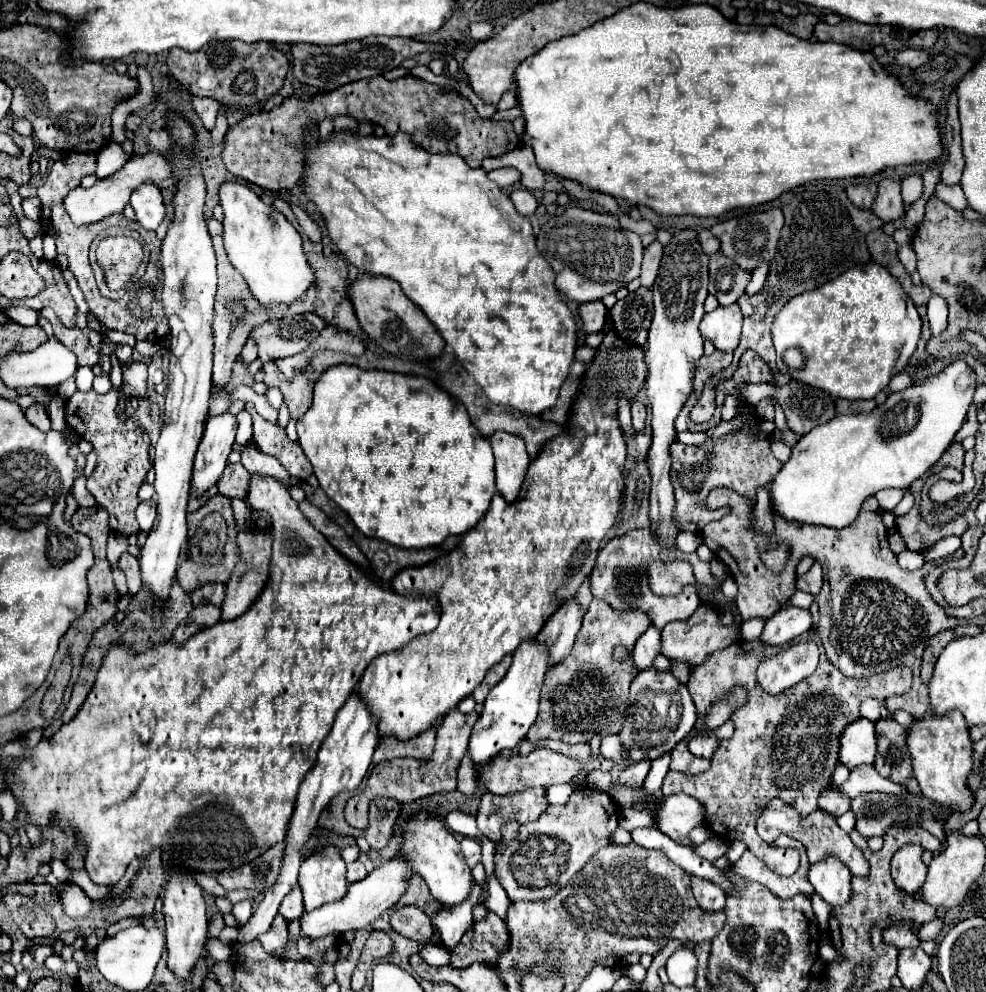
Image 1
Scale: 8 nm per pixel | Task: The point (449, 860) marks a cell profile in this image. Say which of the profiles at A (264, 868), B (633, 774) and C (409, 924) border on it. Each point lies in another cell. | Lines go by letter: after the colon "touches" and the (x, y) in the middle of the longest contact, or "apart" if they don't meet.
A: apart
B: apart
C: apart

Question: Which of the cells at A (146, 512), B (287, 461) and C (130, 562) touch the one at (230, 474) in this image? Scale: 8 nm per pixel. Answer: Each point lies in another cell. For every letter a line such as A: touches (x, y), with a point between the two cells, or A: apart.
A: apart
B: apart
C: apart

